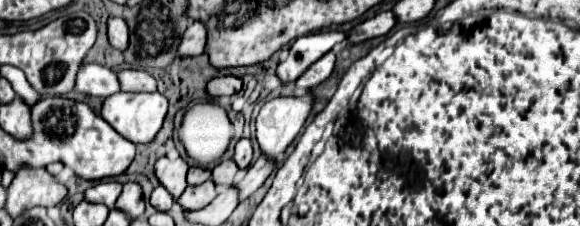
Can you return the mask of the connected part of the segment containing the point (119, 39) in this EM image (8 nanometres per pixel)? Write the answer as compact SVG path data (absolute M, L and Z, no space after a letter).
M110 18L108 20L108 40L114 48L126 50L128 48L128 24L124 18Z

